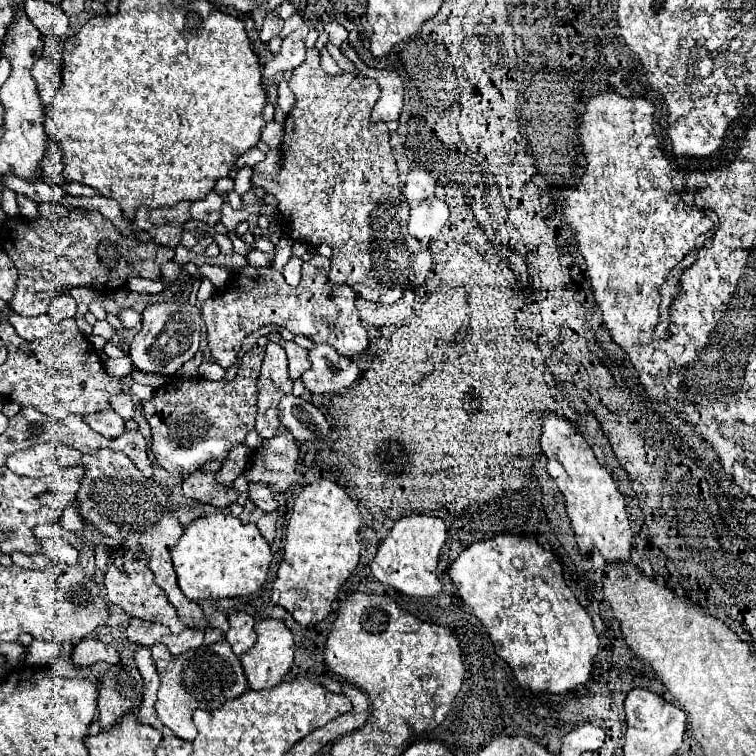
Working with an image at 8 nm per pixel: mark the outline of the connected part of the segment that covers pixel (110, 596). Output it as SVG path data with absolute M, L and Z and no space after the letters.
M118 547L114 549L114 553L122 555L124 563L122 567L118 569L110 559L108 561L108 569L104 573L104 585L106 585L106 599L118 607L122 607L130 617L138 617L138 619L146 619L146 621L152 621L152 623L162 623L166 625L172 633L180 633L186 629L186 625L180 621L180 617L176 615L176 609L168 603L166 599L166 593L162 593L162 589L154 583L154 573L150 571L150 567L146 565L148 563L148 555L142 555L142 557L136 557L130 549L124 549L124 547Z

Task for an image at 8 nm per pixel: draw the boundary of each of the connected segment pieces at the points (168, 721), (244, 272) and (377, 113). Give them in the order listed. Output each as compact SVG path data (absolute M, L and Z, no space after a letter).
M218 641L212 645L190 649L184 655L172 655L162 643L152 645L152 657L156 671L160 675L160 689L156 701L158 719L172 729L174 735L186 741L194 741L196 727L192 723L194 709L216 709L228 699L240 697L248 689L248 681L244 677L240 659L232 653L226 641Z
M312 255L312 259L304 261L302 265L302 281L298 287L290 287L284 281L282 273L274 267L256 269L246 265L234 271L230 285L202 305L202 319L208 329L208 347L214 361L222 367L234 365L242 339L264 325L284 327L294 335L304 335L312 339L314 343L330 343L340 355L356 361L358 367L366 357L372 357L372 335L386 335L390 307L378 305L378 327L362 325L356 309L356 293L348 285L334 287L328 283L326 275L330 264L327 257Z
M348 45L348 49L344 51L344 55L358 67L358 71L370 79L374 79L380 85L382 97L378 99L378 103L372 109L370 119L372 121L396 121L402 113L402 105L404 105L404 85L402 79L396 71L386 71L386 69L374 69L368 67L360 55L356 55L356 51Z

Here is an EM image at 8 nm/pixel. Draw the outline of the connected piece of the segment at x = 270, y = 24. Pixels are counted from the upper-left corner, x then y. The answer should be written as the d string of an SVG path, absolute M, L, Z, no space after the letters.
M268 13L266 21L264 21L264 27L260 31L260 41L268 43L272 37L276 37L282 31L282 27L284 27L284 21L276 13Z

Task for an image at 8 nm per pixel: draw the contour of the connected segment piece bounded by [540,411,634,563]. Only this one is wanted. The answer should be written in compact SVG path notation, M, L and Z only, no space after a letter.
M544 411L540 447L548 459L548 475L556 481L560 493L564 495L566 511L572 521L580 553L590 555L592 549L598 549L608 563L626 561L630 557L634 539L626 513L626 501L610 473L598 465L594 451L586 443L584 435L570 423L570 419L560 417L554 411Z

